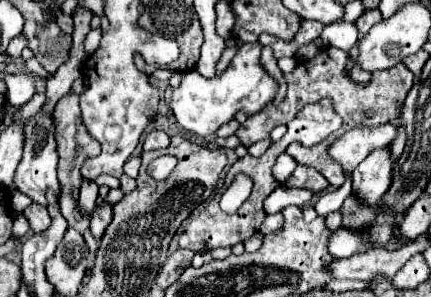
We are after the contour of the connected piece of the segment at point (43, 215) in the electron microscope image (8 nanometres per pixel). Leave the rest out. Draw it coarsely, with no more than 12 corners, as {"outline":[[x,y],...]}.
{"outline":[[38,203],[28,205],[22,215],[34,233],[46,231],[50,215]]}

